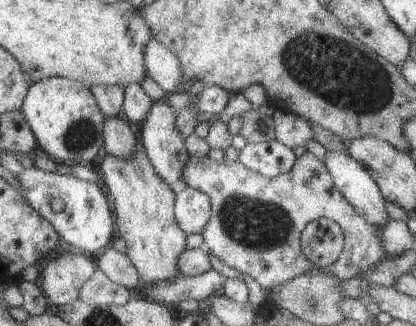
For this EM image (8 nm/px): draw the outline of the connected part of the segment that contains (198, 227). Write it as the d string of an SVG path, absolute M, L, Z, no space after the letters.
M187 187L177 193L175 214L188 234L203 234L213 213L212 200L203 191Z

